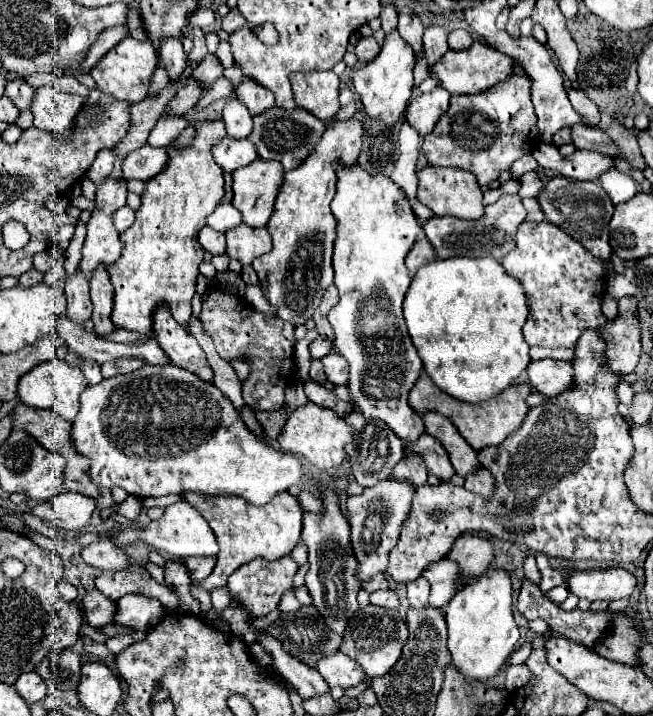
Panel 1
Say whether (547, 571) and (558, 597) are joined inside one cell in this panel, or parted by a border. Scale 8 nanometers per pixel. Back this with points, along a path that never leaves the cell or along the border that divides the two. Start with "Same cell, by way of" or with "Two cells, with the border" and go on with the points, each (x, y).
Two cells, with the border (544, 592), (548, 592), (549, 590), (552, 590), (555, 586), (560, 586), (561, 584), (566, 583)

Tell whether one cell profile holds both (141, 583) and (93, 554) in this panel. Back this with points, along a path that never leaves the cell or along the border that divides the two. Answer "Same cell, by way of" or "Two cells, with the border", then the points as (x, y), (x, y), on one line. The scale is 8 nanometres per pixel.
Two cells, with the border (101, 571), (128, 571), (128, 569), (132, 566)

